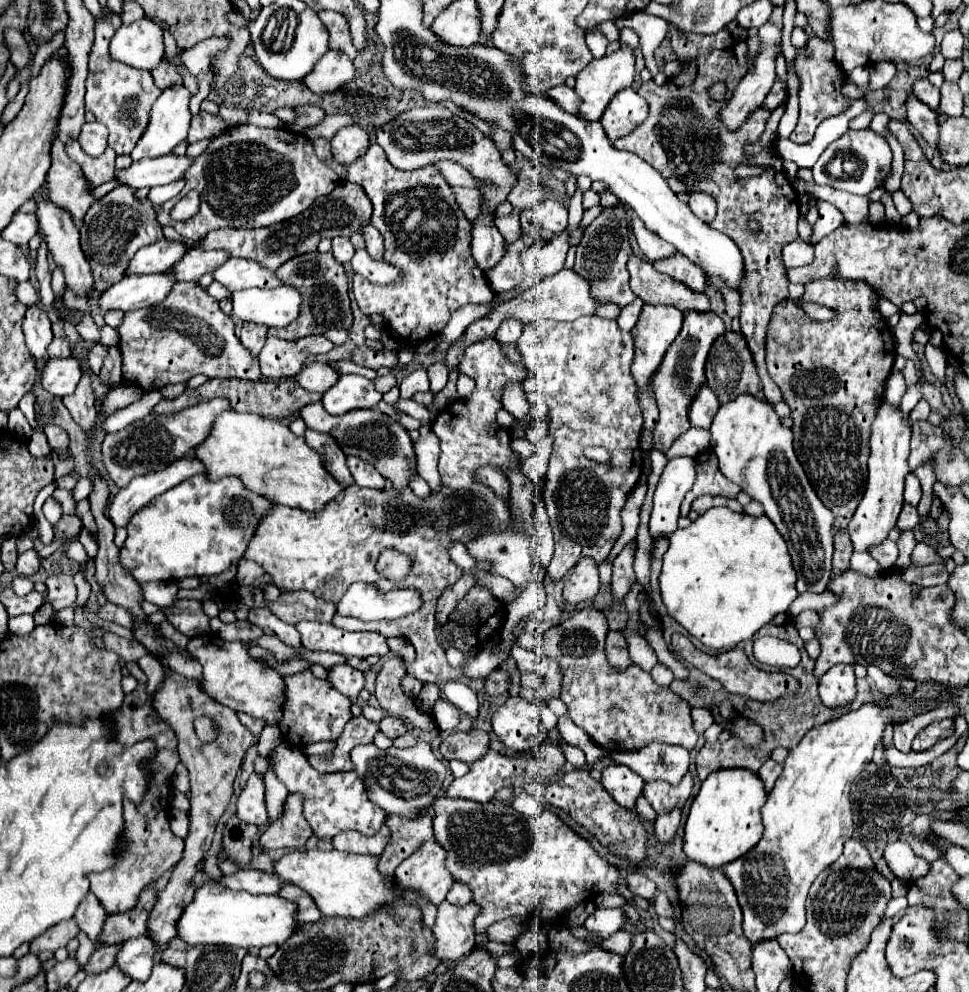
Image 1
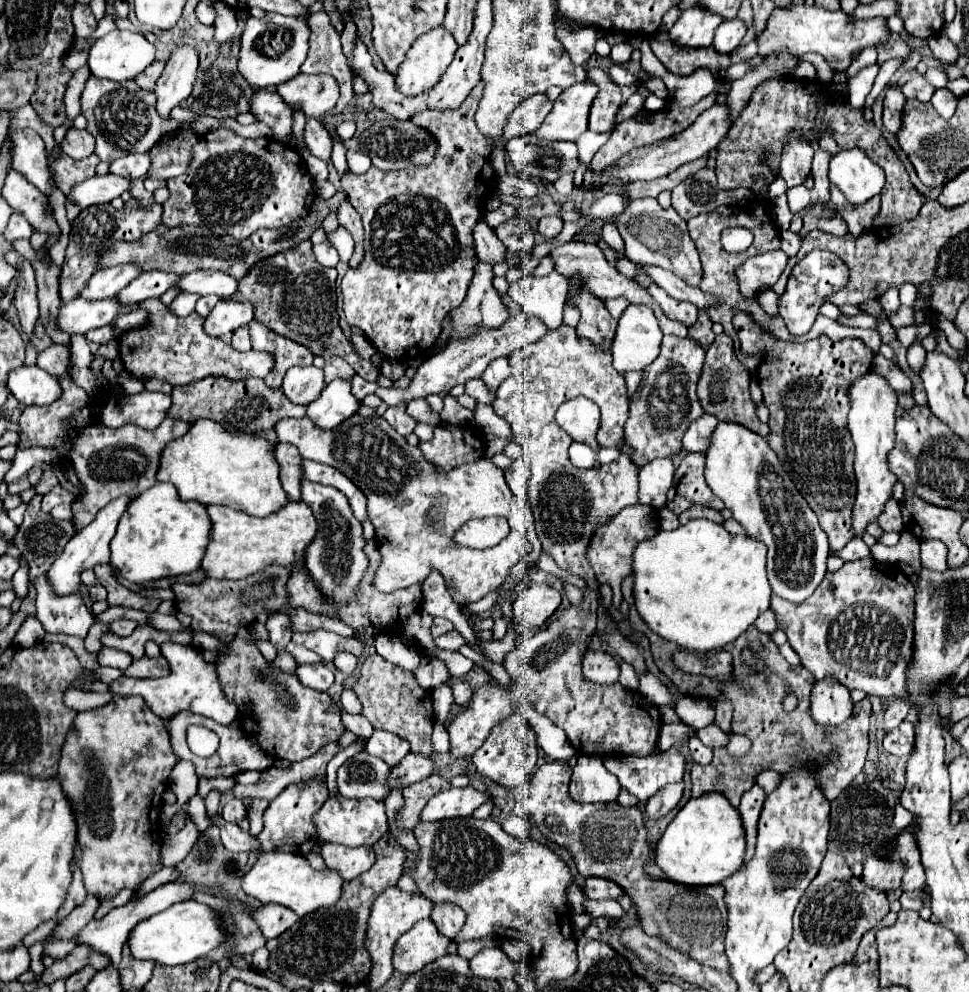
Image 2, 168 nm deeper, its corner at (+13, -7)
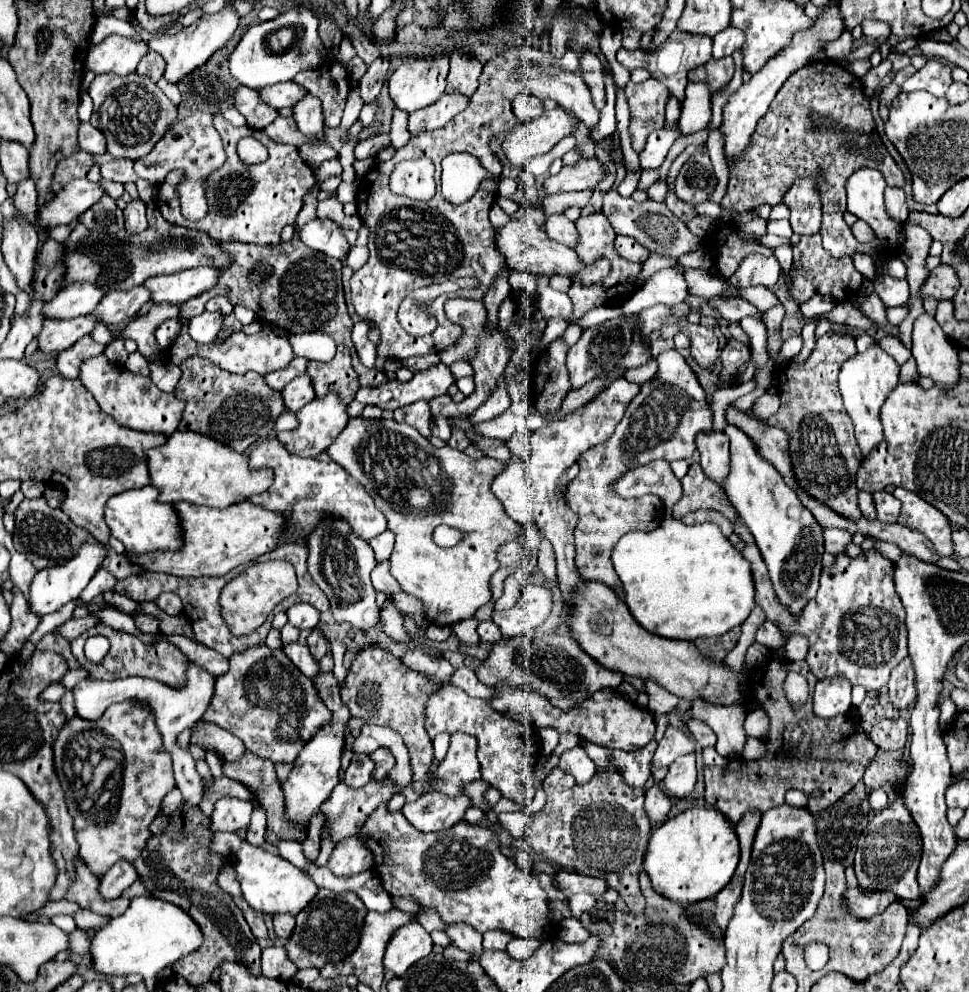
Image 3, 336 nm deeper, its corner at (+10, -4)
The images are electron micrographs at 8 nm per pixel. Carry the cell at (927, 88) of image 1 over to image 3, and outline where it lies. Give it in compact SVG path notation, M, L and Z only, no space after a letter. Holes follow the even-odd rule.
M927 61L927 65L921 71L911 75L903 83L903 91L911 93L911 91L917 91L917 89L923 89L923 91L929 91L935 97L943 97L951 83L953 83L951 69L947 65L943 65L941 61Z

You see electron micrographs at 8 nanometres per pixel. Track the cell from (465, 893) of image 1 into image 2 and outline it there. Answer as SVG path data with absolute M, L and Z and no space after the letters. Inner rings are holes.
M438 904L438 906L434 906L430 918L442 936L446 936L448 940L454 940L462 928L466 916L462 914L462 910L458 910L458 906Z

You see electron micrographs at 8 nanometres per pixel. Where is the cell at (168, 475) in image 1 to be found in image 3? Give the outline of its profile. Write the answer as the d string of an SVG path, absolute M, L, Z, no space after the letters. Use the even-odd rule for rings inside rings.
M83 543L77 551L75 557L71 557L69 561L55 565L55 567L47 567L37 571L37 575L33 577L31 583L31 601L29 601L29 609L35 615L47 615L53 611L59 611L67 601L77 599L79 593L89 585L91 577L95 575L95 571L101 567L101 563L107 559L107 549L105 543Z

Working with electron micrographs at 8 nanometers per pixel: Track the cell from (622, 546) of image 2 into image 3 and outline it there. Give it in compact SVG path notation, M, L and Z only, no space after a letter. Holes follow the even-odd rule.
M667 349L657 357L657 375L641 385L639 395L629 403L613 437L591 447L579 457L579 473L569 483L567 501L579 515L575 529L575 565L583 579L601 581L607 587L621 591L621 581L611 565L611 551L617 541L629 531L651 531L663 521L663 503L659 497L645 495L639 499L621 499L611 491L611 483L625 469L651 463L655 459L675 461L689 459L695 453L695 435L713 427L713 411L705 401L705 391L699 385L695 371L677 353Z

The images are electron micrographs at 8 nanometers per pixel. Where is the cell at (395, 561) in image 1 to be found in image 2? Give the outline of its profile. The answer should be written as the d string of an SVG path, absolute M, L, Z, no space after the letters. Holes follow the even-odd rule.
M354 414L334 430L318 430L310 418L286 418L278 420L274 430L278 442L294 444L302 458L334 466L364 492L370 522L380 540L382 566L378 568L374 586L382 592L422 584L436 570L446 580L454 602L466 606L496 590L510 574L510 568L532 550L528 538L518 530L512 530L500 544L486 550L452 546L452 534L468 520L488 516L510 518L512 514L514 496L504 480L502 468L488 458L442 472L424 458L418 446L410 446L380 416L364 418Z

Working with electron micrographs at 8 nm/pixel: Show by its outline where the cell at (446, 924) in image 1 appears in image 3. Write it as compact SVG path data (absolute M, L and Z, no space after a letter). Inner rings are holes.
M411 921L395 931L391 937L383 965L395 975L403 975L413 963L427 957L433 951L433 939L419 921Z

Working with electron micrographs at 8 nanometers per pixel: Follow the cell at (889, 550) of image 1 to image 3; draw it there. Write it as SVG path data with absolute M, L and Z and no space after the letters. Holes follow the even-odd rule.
M823 529L823 537L825 537L825 551L839 555L839 553L845 553L847 545L851 545L853 533L837 531L837 529Z

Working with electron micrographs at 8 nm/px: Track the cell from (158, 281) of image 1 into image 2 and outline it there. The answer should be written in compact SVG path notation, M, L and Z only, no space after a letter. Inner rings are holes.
M76 298L60 308L56 328L66 334L86 334L88 330L112 324L118 312L118 302L106 298L102 302L82 302Z

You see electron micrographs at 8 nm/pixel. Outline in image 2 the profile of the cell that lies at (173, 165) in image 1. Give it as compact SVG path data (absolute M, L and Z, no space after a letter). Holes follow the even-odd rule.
M114 174L92 176L86 182L76 184L66 198L84 210L92 204L108 204L128 188L130 188L130 178L122 178Z

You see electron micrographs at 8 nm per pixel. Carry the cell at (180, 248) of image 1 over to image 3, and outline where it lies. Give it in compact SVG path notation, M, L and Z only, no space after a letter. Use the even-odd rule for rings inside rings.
M67 283L51 301L43 305L45 317L55 319L73 319L79 315L87 315L97 307L105 291L101 287L93 287L93 283Z

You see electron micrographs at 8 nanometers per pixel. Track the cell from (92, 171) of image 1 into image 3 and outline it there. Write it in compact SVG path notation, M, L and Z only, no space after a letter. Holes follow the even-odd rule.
M75 153L67 159L61 159L57 163L57 171L53 175L53 191L65 187L69 181L73 179L79 179L79 177L85 177L87 171L93 167L93 155L91 153Z

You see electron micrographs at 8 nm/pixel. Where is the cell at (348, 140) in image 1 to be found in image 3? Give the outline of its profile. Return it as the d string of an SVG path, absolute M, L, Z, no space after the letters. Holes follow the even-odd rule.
M307 95L293 107L293 119L297 121L297 127L303 135L315 137L319 143L325 141L325 123L323 123L323 111L321 101L313 95Z

